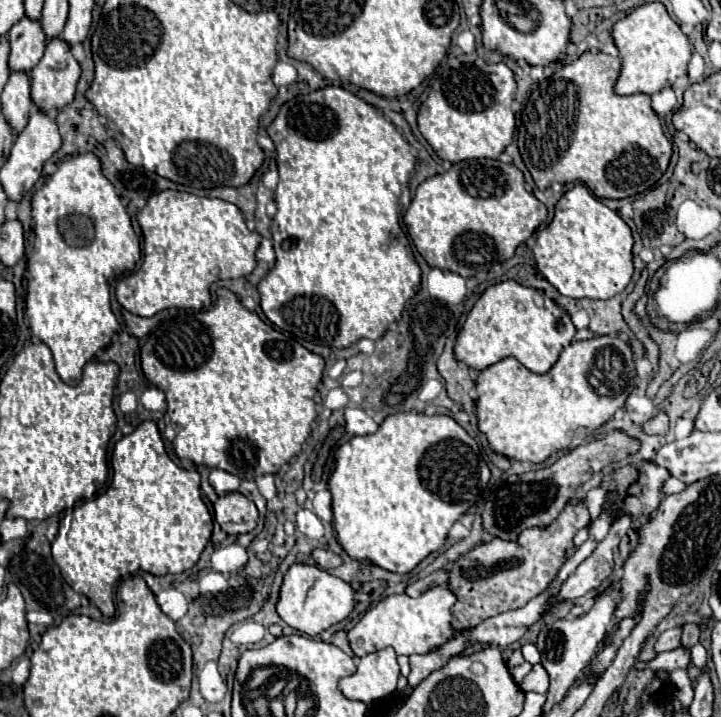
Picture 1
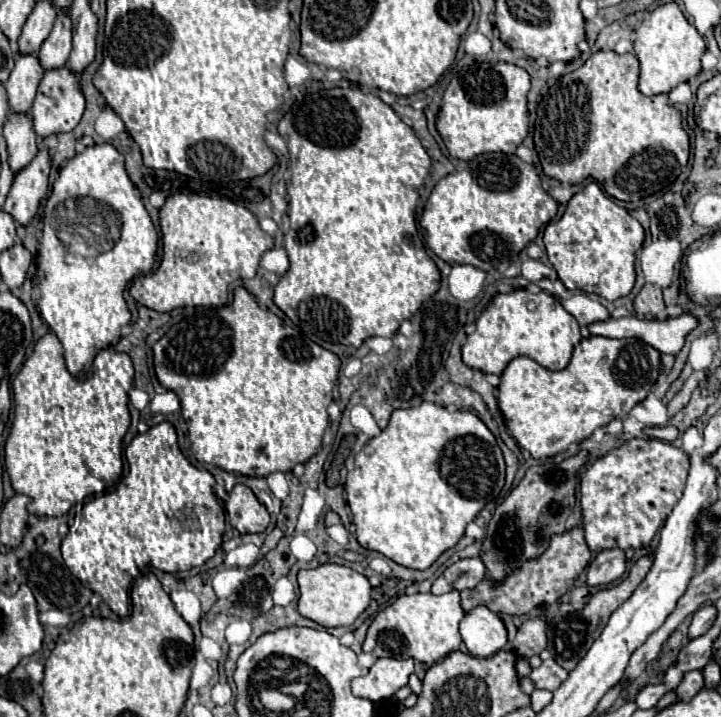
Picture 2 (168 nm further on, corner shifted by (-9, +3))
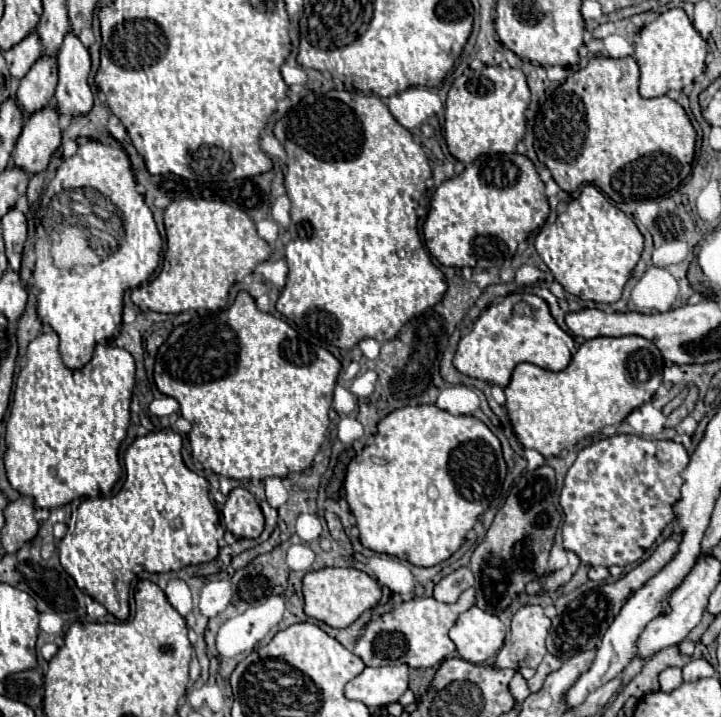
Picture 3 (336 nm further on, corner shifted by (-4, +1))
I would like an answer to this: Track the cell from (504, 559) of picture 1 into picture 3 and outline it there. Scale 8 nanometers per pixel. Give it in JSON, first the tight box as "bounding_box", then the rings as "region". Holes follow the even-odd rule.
{"bounding_box":[543,553,579,589],"region":[[[567,553],[567,557],[569,557],[569,563],[567,563],[567,567],[563,567],[561,571],[555,571],[555,573],[551,573],[551,575],[547,575],[543,581],[549,585],[549,589],[557,589],[559,585],[563,585],[563,583],[567,583],[571,577],[573,577],[573,573],[577,571],[577,567],[579,567],[579,559],[577,559],[577,555],[575,553]]]}

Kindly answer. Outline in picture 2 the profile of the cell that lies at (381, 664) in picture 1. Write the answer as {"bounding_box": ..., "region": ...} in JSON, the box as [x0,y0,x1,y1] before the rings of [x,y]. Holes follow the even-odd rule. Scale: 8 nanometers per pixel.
{"bounding_box":[352,657,414,701],"region":[[[380,657],[364,677],[352,681],[352,693],[362,699],[380,701],[392,697],[400,687],[408,683],[410,673],[414,671],[412,659],[394,659]]]}

